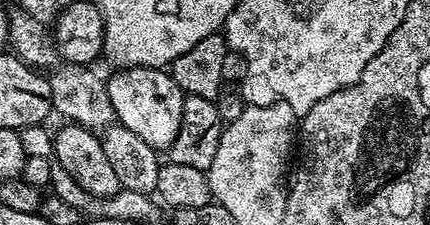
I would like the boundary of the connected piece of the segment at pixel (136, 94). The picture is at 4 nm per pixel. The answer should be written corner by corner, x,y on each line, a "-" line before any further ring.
124,67
112,72
111,76
106,76
105,82
117,123
141,137
151,147
170,147
181,123
181,105
185,92
166,70
157,67

